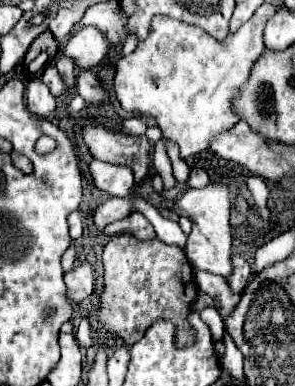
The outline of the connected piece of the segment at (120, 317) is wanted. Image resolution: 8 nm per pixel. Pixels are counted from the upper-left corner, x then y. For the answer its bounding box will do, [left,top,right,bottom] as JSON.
[99,234,199,348]

